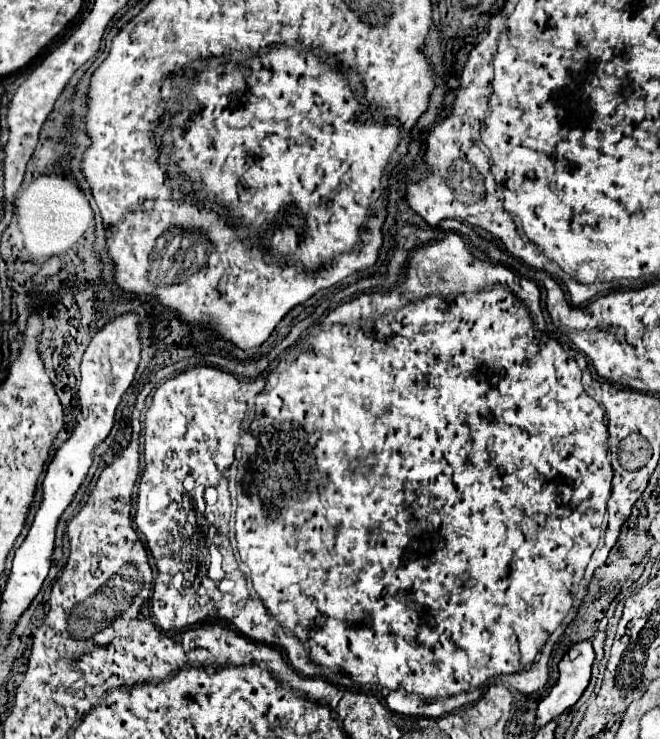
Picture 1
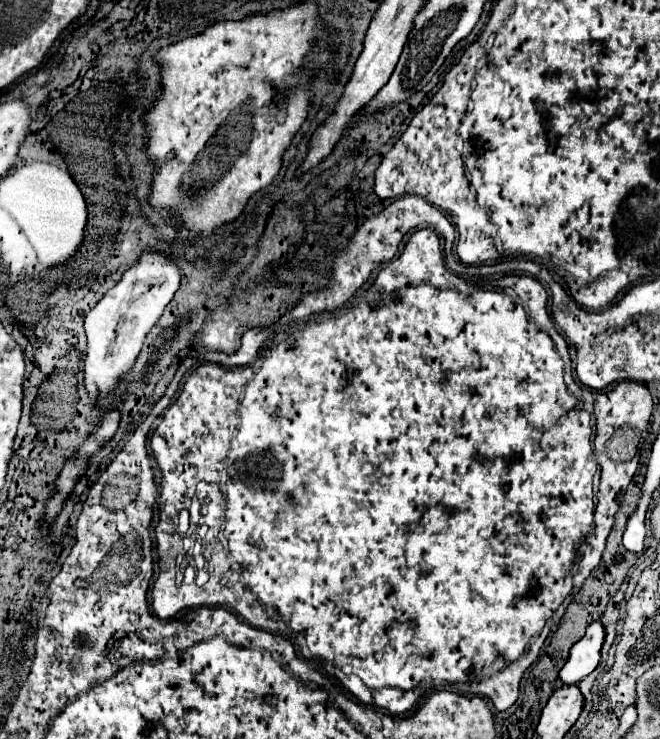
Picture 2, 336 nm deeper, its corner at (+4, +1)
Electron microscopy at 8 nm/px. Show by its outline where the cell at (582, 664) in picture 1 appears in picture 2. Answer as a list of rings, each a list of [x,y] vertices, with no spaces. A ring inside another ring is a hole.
[[[594,621],[586,629],[586,635],[570,649],[570,657],[560,671],[560,681],[564,685],[580,683],[586,675],[590,675],[598,667],[602,641],[604,641],[604,627],[600,625],[600,621]]]

